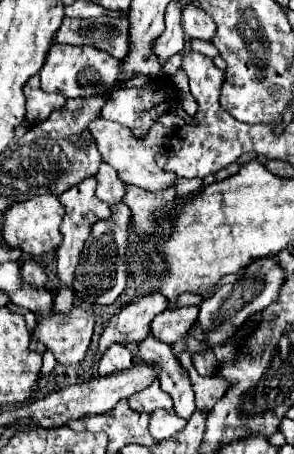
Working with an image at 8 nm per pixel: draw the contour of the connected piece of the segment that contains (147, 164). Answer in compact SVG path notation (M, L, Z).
M98 118L90 124L90 132L98 144L98 150L104 158L106 164L110 164L116 172L118 172L118 178L126 184L134 184L142 190L148 190L148 192L156 192L156 190L166 190L166 188L172 188L176 184L176 174L168 174L166 170L160 170L154 162L154 156L158 154L158 150L164 150L168 144L170 144L170 134L174 134L170 128L166 128L164 124L156 122L152 128L150 128L150 134L146 138L136 138L126 126L122 124L116 124L116 122L110 122L110 120L104 120L104 118Z

